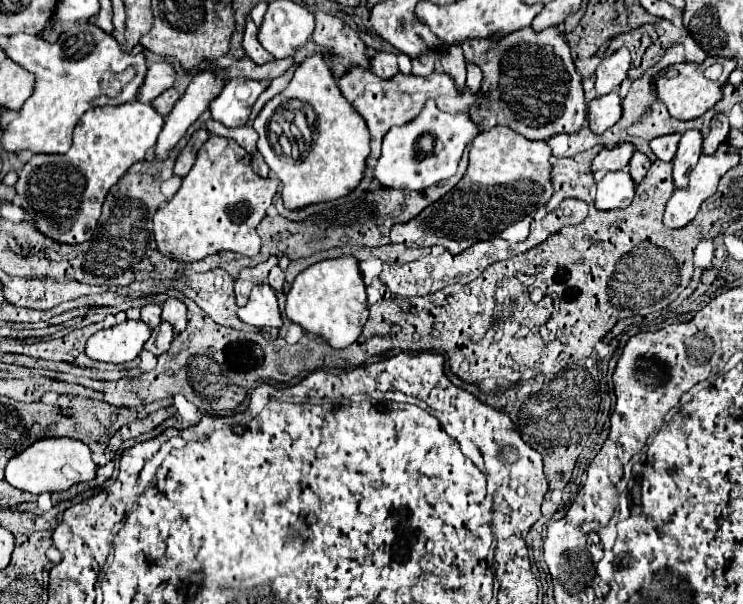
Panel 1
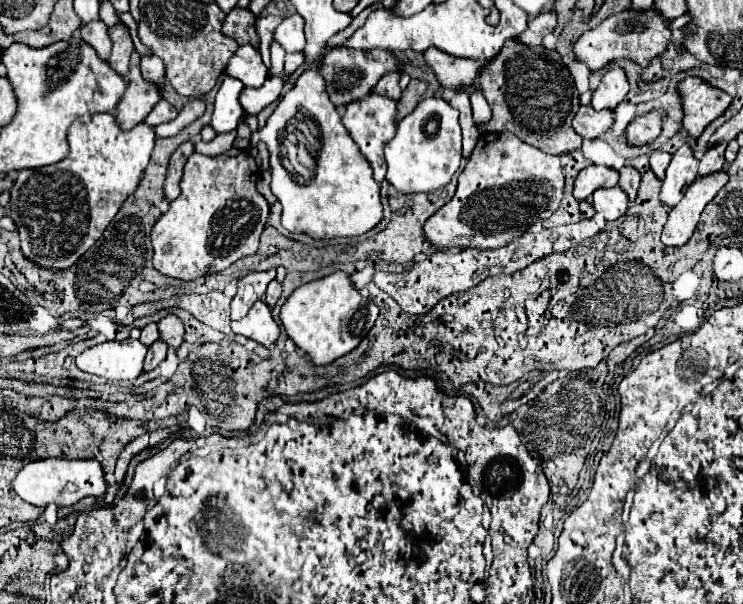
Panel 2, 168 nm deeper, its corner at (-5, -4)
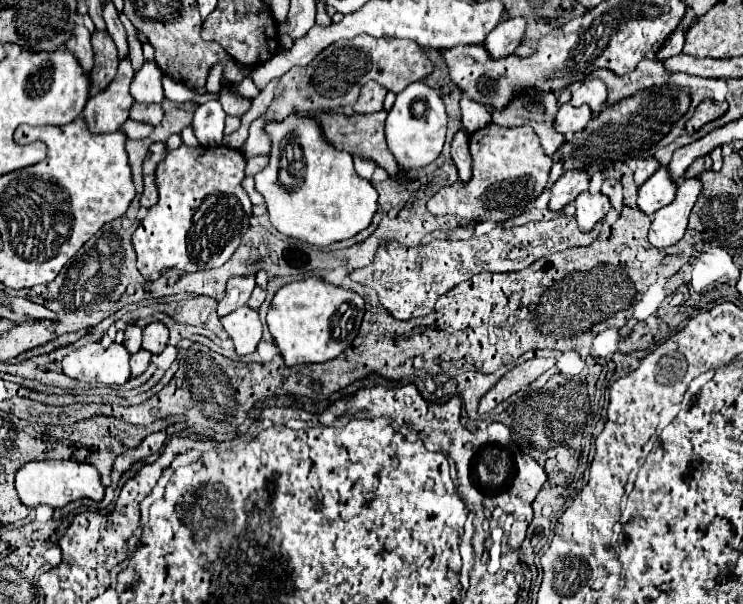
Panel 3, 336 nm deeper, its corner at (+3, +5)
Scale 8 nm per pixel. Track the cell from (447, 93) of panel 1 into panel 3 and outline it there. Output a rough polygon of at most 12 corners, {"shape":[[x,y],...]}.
{"shape":[[354,157],[356,173],[370,179],[374,161],[364,157]]}

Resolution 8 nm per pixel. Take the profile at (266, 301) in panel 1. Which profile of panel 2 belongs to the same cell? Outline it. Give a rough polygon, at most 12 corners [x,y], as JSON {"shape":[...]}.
{"shape":[[258,300],[232,332],[270,348],[280,328]]}

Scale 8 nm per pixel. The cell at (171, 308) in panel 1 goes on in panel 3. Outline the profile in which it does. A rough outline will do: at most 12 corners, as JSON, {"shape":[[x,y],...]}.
{"shape":[[162,321],[144,327],[142,349],[162,353],[168,327]]}

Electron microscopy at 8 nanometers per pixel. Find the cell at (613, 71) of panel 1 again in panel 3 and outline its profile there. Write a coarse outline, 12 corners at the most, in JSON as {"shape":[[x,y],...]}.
{"shape":[[588,79],[572,91],[572,105],[590,105],[598,115],[608,99],[602,79]]}

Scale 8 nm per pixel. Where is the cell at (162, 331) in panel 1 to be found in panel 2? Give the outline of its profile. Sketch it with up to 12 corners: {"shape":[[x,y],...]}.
{"shape":[[158,340],[148,348],[144,372],[154,370],[168,352]]}

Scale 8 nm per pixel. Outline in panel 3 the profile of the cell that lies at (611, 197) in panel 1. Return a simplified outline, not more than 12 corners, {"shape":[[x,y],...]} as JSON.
{"shape":[[580,193],[576,219],[582,231],[594,227],[610,211],[604,193]]}

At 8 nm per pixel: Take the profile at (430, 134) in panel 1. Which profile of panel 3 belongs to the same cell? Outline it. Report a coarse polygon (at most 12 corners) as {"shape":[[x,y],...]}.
{"shape":[[416,81],[398,93],[386,141],[400,171],[442,153],[440,95]]}

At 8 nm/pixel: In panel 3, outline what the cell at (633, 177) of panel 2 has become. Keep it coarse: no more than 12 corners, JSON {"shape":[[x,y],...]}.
{"shape":[[606,179],[602,193],[616,211],[622,209],[622,183]]}

